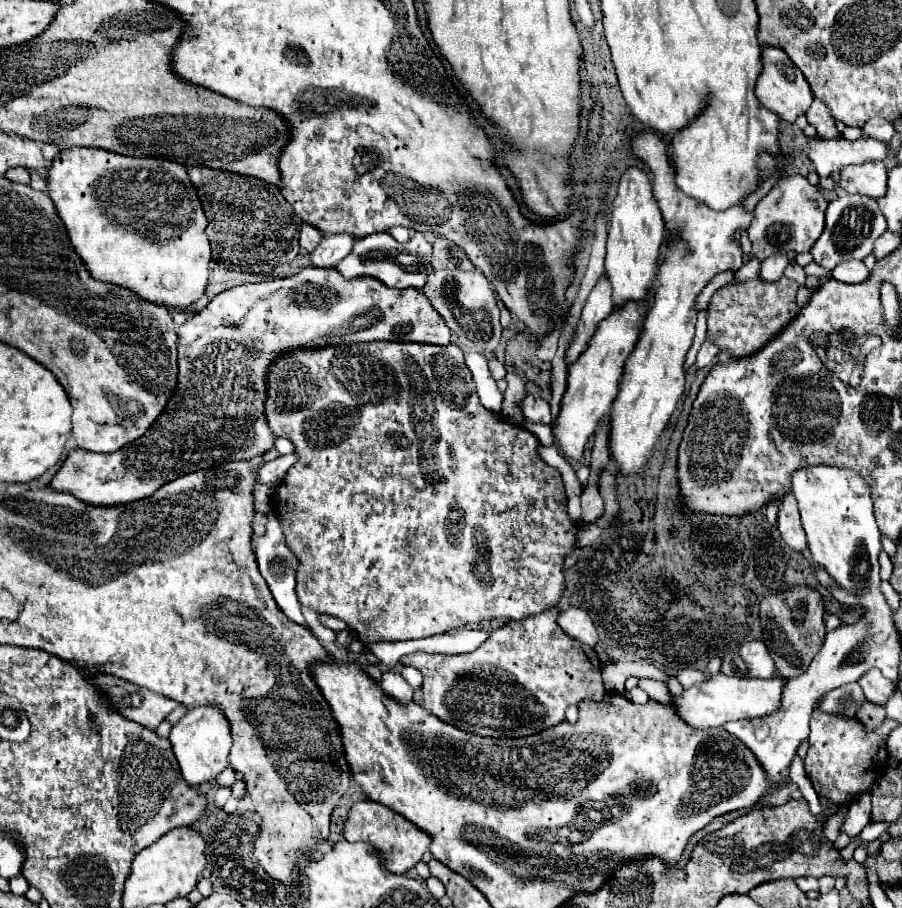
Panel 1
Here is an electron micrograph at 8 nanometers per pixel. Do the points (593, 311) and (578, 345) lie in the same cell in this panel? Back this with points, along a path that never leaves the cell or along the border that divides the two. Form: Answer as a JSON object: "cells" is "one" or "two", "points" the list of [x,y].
{"cells":"one","points":[[589,328]]}

